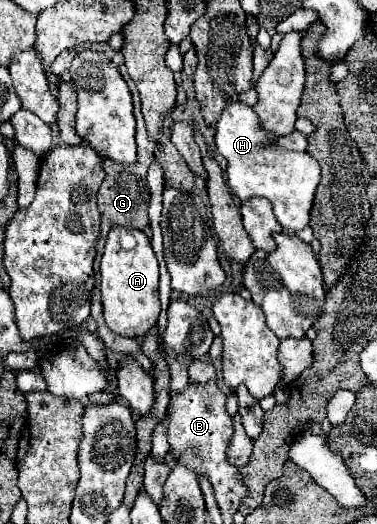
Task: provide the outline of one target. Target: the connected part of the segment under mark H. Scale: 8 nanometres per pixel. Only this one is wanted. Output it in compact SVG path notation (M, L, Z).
M240 101L228 105L222 111L222 115L220 115L218 123L216 123L216 149L228 161L226 177L228 177L230 191L240 201L246 201L250 197L266 197L272 203L274 215L276 215L278 223L282 225L282 229L286 233L296 233L296 231L300 231L300 229L304 229L308 225L314 193L316 193L316 187L320 183L320 167L318 167L318 161L314 157L310 157L308 153L278 147L276 141L278 141L278 137L274 133L270 133L270 131L260 127L260 119L252 111L252 107L240 103Z

